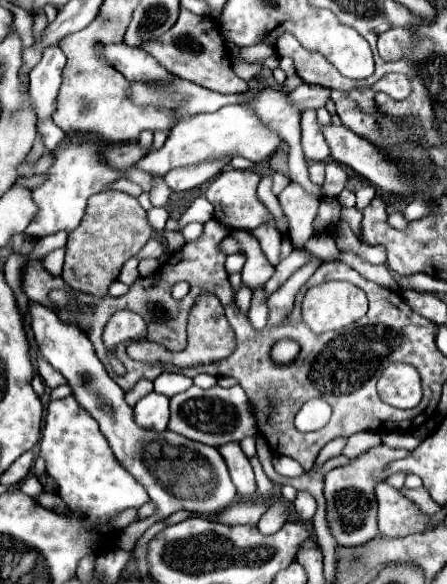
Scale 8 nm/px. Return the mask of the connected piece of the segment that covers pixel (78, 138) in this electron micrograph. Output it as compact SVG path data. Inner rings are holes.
M65 135L63 141L51 151L53 165L47 171L47 177L41 185L31 189L31 197L37 205L37 213L33 221L27 225L25 235L40 239L45 235L66 231L70 233L79 225L79 221L85 215L87 199L95 193L105 191L113 181L121 179L127 171L125 169L113 169L101 151L101 145L85 135Z

